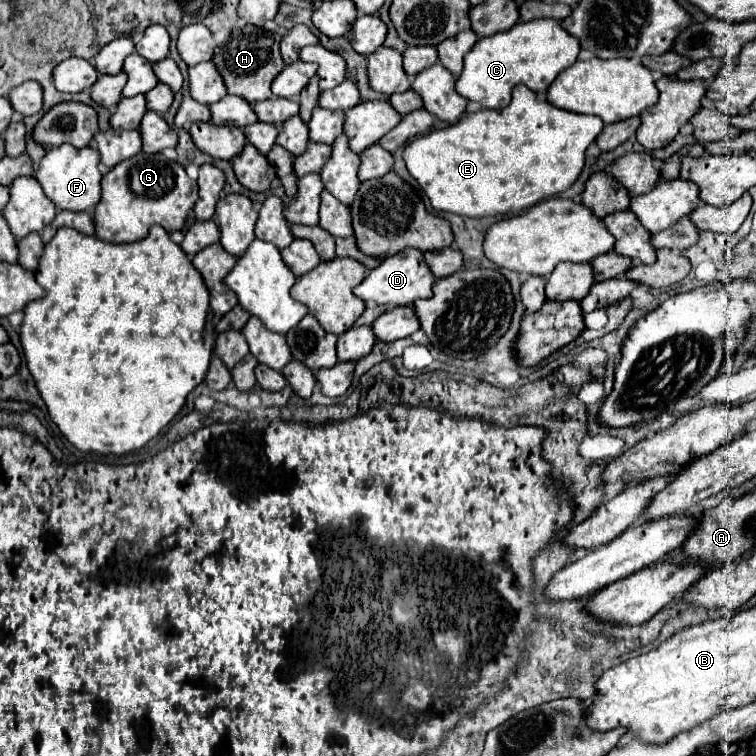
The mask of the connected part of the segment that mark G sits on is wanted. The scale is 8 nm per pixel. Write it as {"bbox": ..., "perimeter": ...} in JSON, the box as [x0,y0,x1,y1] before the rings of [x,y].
{"bbox":[95,152,197,242],"perimeter":[[[139,152],[131,156],[129,160],[123,160],[115,168],[111,168],[103,180],[101,180],[101,202],[95,208],[95,226],[97,236],[105,242],[135,242],[141,240],[153,224],[163,226],[167,232],[183,228],[187,214],[193,210],[193,204],[197,202],[197,182],[191,180],[185,172],[185,168],[177,162],[169,162],[163,154],[145,154]]]}

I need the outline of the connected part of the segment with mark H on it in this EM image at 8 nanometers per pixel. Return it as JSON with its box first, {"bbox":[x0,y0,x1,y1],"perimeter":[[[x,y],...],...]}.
{"bbox":[213,24,285,102],"perimeter":[[[253,24],[233,30],[225,48],[223,44],[217,44],[213,62],[221,72],[229,94],[243,96],[249,102],[271,98],[271,82],[285,68],[285,62],[281,60],[281,52],[279,52],[279,38],[273,32],[267,32]]]}

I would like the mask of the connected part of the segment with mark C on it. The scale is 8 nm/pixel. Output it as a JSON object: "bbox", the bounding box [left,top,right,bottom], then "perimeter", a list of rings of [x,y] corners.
{"bbox":[457,18,581,110],"perimeter":[[[541,18],[541,20],[533,20],[533,22],[519,22],[515,24],[511,30],[505,32],[497,32],[493,36],[481,38],[465,56],[465,68],[461,72],[461,76],[457,78],[457,92],[461,96],[465,96],[467,100],[475,100],[481,102],[485,108],[493,108],[499,110],[503,106],[509,104],[511,100],[511,90],[515,84],[525,84],[527,88],[535,90],[535,92],[545,92],[549,88],[549,84],[557,78],[557,74],[565,68],[569,68],[577,56],[581,52],[579,40],[573,38],[573,34],[565,32],[565,28],[553,20],[553,18]]]}

